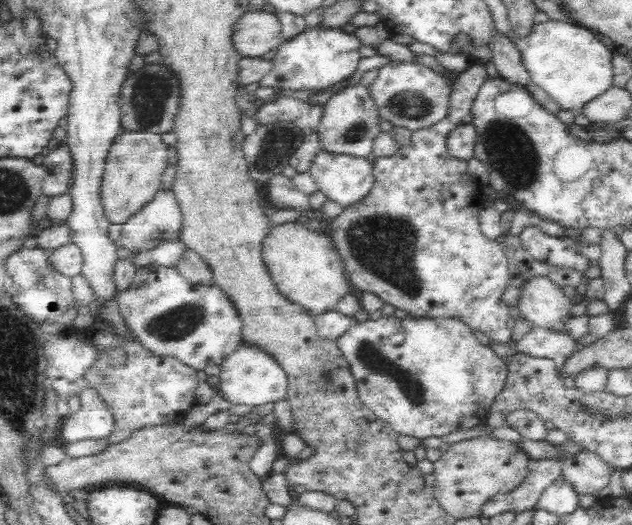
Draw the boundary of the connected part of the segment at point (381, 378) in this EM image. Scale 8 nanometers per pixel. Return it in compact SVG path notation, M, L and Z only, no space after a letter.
M382 317L364 322L354 320L348 331L337 339L336 343L350 365L354 379L357 380L358 394L366 406L378 418L388 422L399 435L409 435L422 440L482 425L494 399L502 393L509 364L517 355L514 353L508 359L498 357L489 345L479 343L470 327L450 318Z

